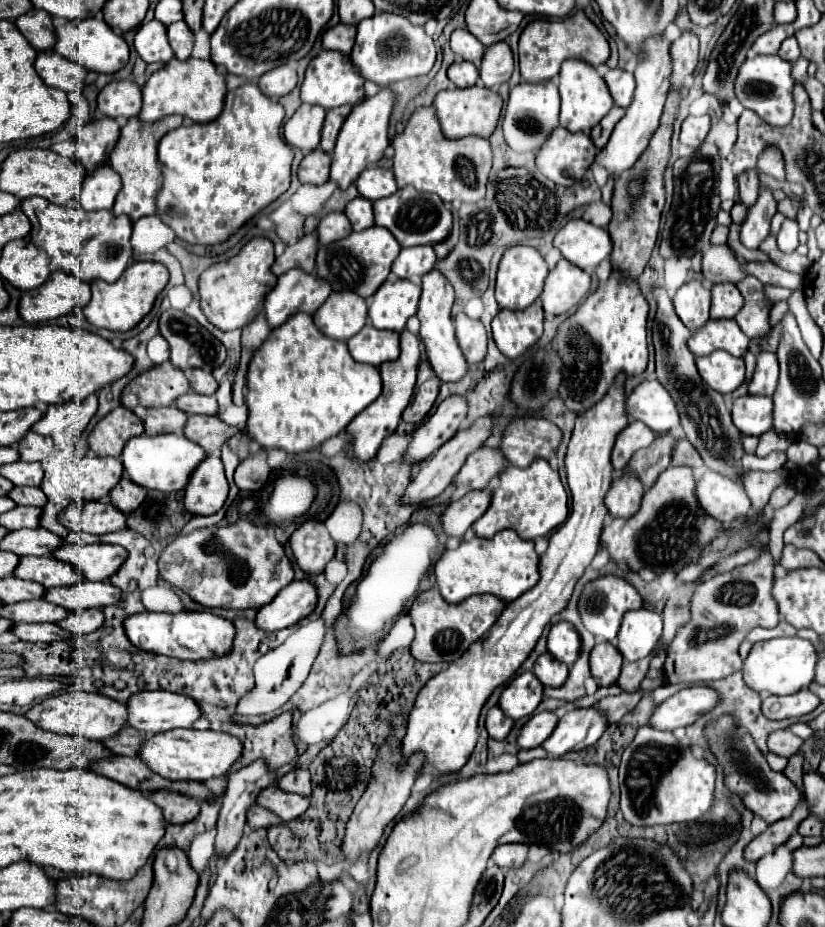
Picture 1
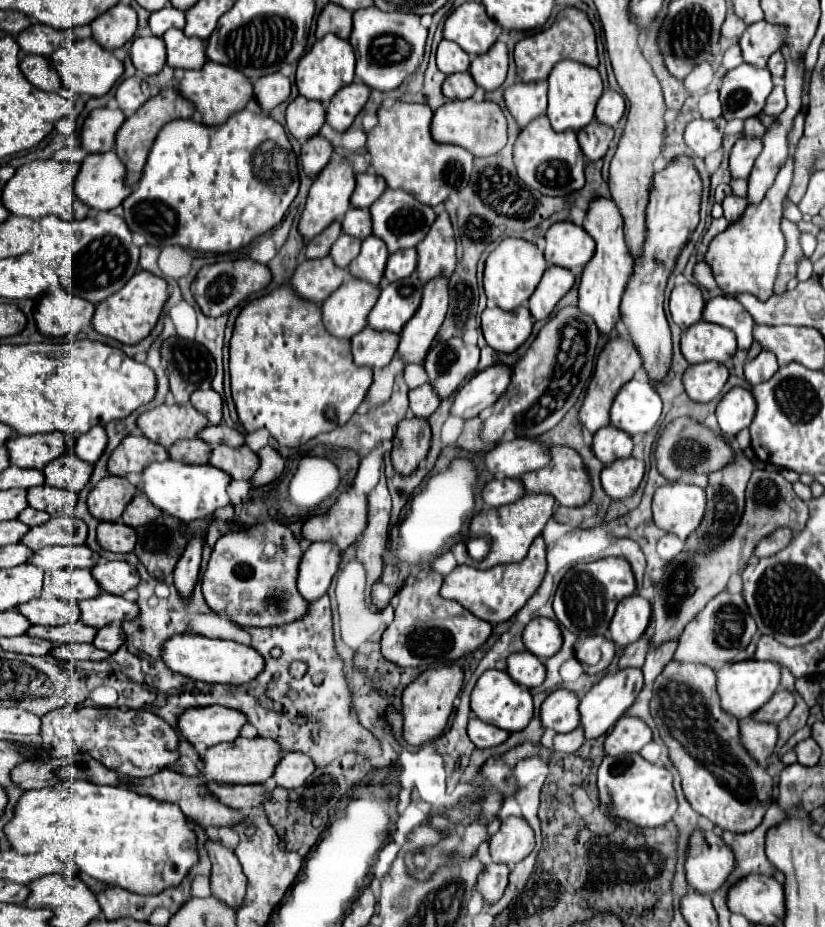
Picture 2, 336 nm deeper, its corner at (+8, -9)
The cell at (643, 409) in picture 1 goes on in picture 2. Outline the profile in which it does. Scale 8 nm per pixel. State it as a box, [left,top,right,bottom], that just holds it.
[610,380,662,434]

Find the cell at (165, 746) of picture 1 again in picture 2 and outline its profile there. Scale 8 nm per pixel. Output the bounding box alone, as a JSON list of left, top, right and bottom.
[200,738,282,784]

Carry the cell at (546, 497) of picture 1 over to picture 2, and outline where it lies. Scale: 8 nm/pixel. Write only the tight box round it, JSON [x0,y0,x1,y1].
[452,494,556,570]

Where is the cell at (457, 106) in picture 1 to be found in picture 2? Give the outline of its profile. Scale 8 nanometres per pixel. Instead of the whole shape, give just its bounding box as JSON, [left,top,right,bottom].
[432,100,506,156]

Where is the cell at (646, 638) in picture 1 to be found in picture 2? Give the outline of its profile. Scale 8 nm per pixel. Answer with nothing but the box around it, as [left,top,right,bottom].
[610,594,650,648]

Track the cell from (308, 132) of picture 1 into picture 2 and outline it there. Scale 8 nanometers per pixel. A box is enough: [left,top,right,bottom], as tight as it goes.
[286,96,326,142]

